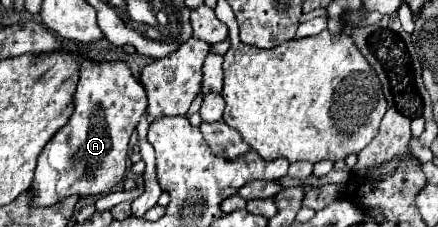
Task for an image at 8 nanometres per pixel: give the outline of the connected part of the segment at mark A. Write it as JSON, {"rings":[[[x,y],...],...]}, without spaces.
{"rings":[[[84,59],[80,67],[80,83],[74,97],[76,109],[70,121],[50,139],[38,157],[32,183],[34,207],[60,203],[74,193],[82,199],[102,195],[118,185],[126,171],[130,135],[138,125],[140,115],[148,107],[146,91],[130,73],[126,63],[96,63]]]}

